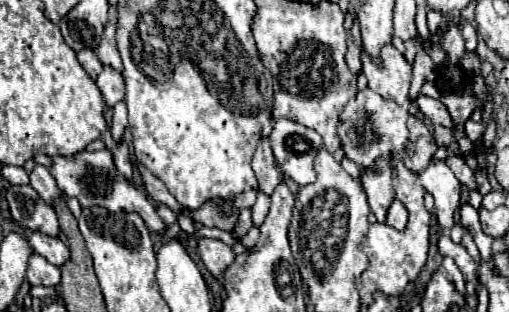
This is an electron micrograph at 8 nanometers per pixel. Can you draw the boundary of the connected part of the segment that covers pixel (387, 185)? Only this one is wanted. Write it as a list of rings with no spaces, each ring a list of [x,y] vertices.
[[[384,158],[378,162],[378,170],[364,170],[360,182],[368,196],[370,210],[376,214],[380,224],[386,224],[386,210],[390,208],[390,202],[394,200],[394,186],[392,186],[392,170]]]

